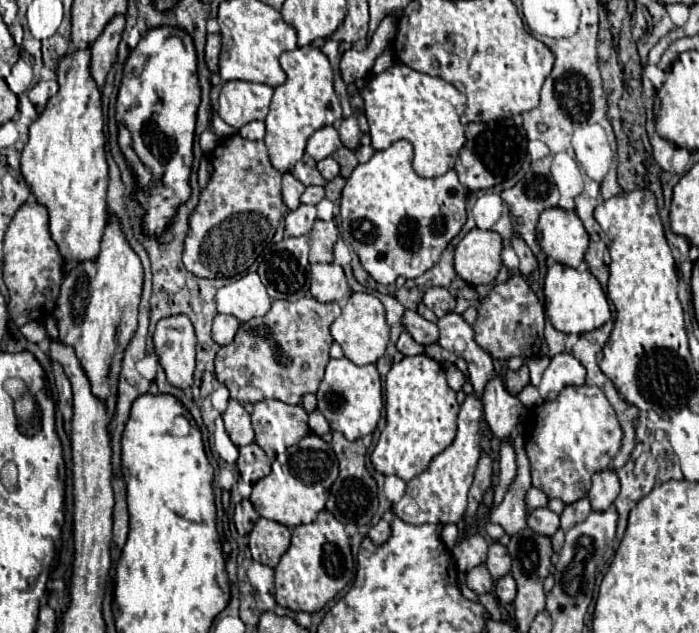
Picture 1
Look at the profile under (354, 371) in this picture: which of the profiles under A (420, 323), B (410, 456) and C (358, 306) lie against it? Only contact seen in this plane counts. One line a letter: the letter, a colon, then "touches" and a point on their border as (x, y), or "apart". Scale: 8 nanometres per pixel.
A: apart
B: touches (383, 396)
C: touches (357, 363)

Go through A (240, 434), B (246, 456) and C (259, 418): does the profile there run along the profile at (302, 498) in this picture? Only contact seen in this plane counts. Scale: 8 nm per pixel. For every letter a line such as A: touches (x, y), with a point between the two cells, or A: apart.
A: apart
B: touches (266, 476)
C: touches (291, 445)

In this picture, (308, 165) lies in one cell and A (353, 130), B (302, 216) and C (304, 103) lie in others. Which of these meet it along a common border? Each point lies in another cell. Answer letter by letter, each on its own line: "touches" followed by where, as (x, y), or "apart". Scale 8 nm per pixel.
A: apart
B: apart
C: touches (297, 161)

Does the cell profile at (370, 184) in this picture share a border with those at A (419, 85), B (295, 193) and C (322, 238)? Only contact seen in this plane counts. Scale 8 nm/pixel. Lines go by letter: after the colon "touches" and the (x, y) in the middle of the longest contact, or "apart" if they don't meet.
A: touches (413, 159)
B: apart
C: touches (339, 230)

